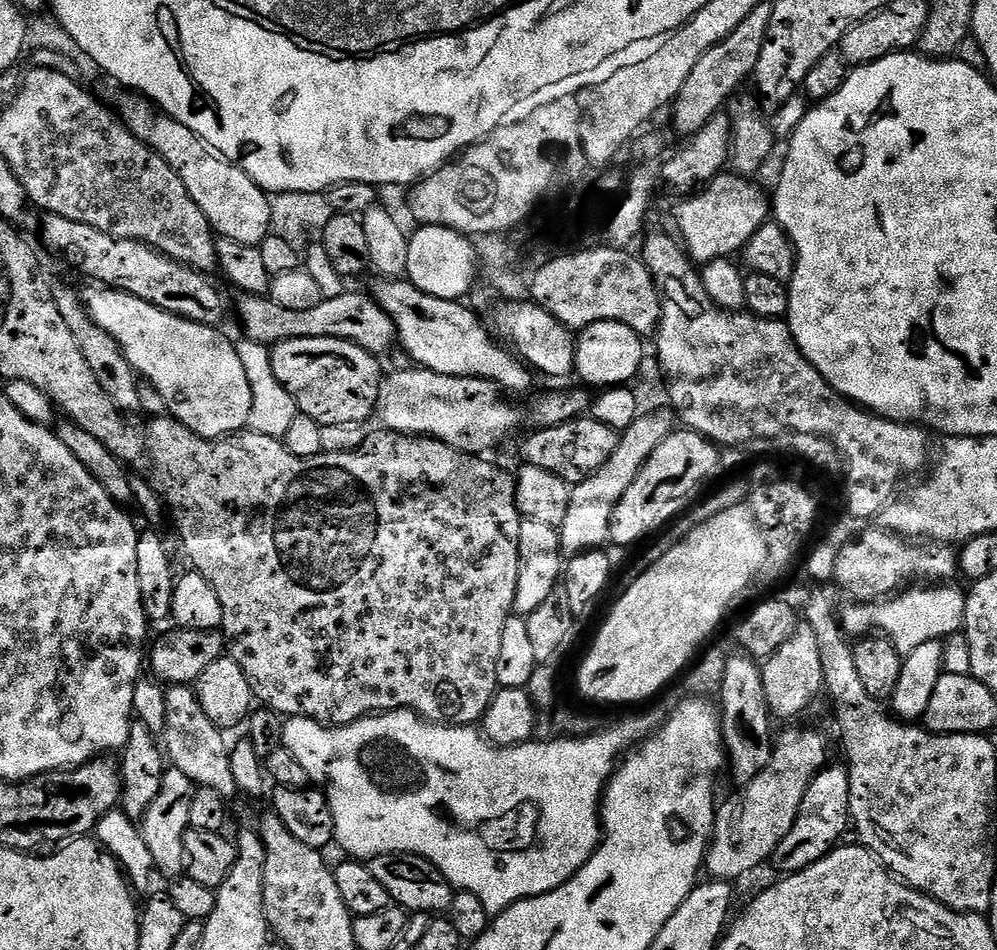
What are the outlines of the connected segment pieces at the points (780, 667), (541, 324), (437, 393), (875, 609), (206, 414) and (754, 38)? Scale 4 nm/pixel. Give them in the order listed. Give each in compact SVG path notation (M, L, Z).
M807 622L797 626L790 638L786 638L782 646L778 646L776 653L763 661L760 673L762 686L766 690L769 713L777 721L792 720L795 716L802 715L824 688L822 658L818 655L818 637L814 635L811 626Z
M535 302L509 303L507 308L508 312L500 316L504 323L500 332L509 340L507 343L511 351L537 373L540 371L542 375L553 376L556 380L563 376L571 377L576 371L576 336L573 329L558 322L558 318L554 318L545 308L539 308Z
M408 366L405 372L392 372L380 381L380 396L376 399L376 412L383 427L390 432L403 432L409 436L431 436L444 444L473 454L488 454L507 436L520 428L520 412L511 404L505 393L492 380L480 380L477 376L443 376L428 368Z
M912 586L891 598L870 604L849 603L849 608L842 612L842 627L852 638L863 637L875 630L887 636L902 654L911 652L927 640L943 641L957 635L964 626L968 597L952 587L956 586Z
M96 286L93 289L86 296L86 307L92 321L118 341L121 352L137 376L147 381L164 399L164 407L172 419L181 420L186 427L194 430L194 434L205 436L207 440L219 440L221 436L230 436L248 428L252 409L250 382L246 379L246 369L242 367L242 358L238 358L233 341L224 340L223 334L215 327L193 324L191 320L158 310L150 306L150 302L142 302L142 298L134 298L117 288Z
M762 2L754 6L754 10L750 10L750 14L742 22L742 26L738 26L738 30L731 32L722 42L718 42L718 46L706 50L706 54L698 58L694 70L690 70L690 78L686 78L682 90L670 105L674 127L681 128L685 134L702 127L707 120L722 111L725 105L741 91L739 88L747 80L749 83L758 66L762 46L768 41L768 23L771 17L771 3Z

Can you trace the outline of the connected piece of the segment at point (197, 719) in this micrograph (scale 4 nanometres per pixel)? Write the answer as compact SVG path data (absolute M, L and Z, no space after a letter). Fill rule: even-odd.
M178 684L169 687L164 697L166 726L162 733L162 748L166 753L167 763L182 770L182 774L186 774L186 778L190 778L192 783L199 787L218 790L218 794L222 794L225 798L237 795L234 770L230 770L232 761L230 744L224 741L224 736L220 733L221 725L211 720L202 710L195 687Z

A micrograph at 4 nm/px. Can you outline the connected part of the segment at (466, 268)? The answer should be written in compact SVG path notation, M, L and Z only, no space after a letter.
M420 226L411 233L408 242L408 270L407 275L413 284L426 294L437 296L443 300L460 300L472 288L472 279L478 272L478 259L473 245L461 233L452 228L441 228L439 226Z

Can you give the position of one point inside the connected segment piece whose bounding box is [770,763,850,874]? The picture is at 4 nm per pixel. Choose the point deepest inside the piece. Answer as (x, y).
(823, 817)

